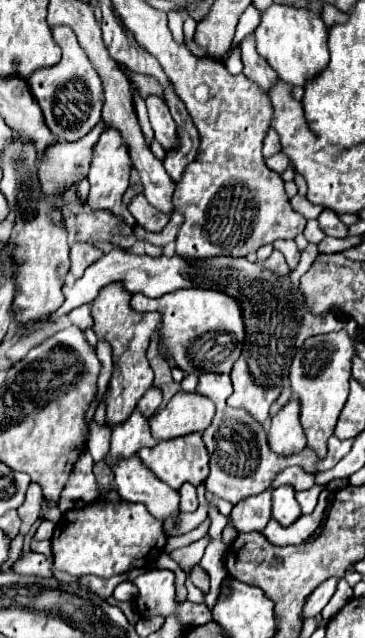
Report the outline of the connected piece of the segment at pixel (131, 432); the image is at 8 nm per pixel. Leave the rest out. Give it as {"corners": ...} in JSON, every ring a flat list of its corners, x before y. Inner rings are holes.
{"corners":[[138,410,132,412,132,416,112,428,112,440,110,440,110,458,116,464,118,460,126,460,134,456,140,448,152,448,156,446,154,436,150,434,148,420,138,414]]}

